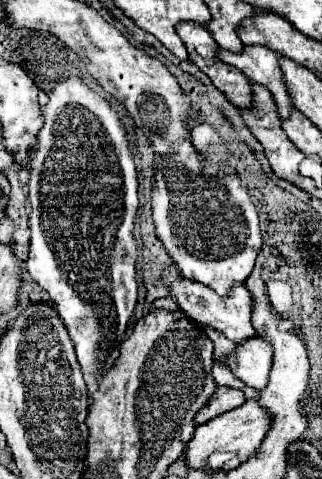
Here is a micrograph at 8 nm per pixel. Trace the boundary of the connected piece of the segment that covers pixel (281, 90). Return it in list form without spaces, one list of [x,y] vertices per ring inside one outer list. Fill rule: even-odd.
[[[253,44],[253,46],[245,46],[243,52],[229,52],[219,48],[217,54],[225,64],[231,64],[237,70],[241,70],[249,80],[263,84],[273,94],[277,114],[281,118],[289,116],[293,104],[289,102],[289,96],[285,92],[285,82],[277,64],[277,54],[273,50]]]

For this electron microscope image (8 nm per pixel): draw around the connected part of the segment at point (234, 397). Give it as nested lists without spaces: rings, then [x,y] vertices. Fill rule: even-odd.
[[[221,386],[221,388],[217,388],[217,390],[215,390],[215,394],[209,398],[207,406],[203,406],[203,408],[195,414],[194,422],[196,425],[209,422],[211,418],[221,416],[223,412],[229,412],[229,410],[233,410],[233,408],[241,406],[243,402],[245,402],[243,392]]]

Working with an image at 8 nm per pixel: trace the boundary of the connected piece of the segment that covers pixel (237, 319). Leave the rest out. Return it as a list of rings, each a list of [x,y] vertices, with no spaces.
[[[169,266],[165,270],[165,274],[161,276],[161,280],[169,288],[169,292],[175,298],[175,302],[179,304],[179,308],[191,320],[215,328],[217,332],[225,334],[233,342],[241,342],[241,340],[247,340],[249,336],[255,336],[255,328],[251,326],[251,304],[253,304],[253,300],[251,300],[249,290],[243,284],[237,284],[233,290],[229,290],[229,296],[219,296],[211,288],[207,288],[205,284],[187,280],[177,266]]]

